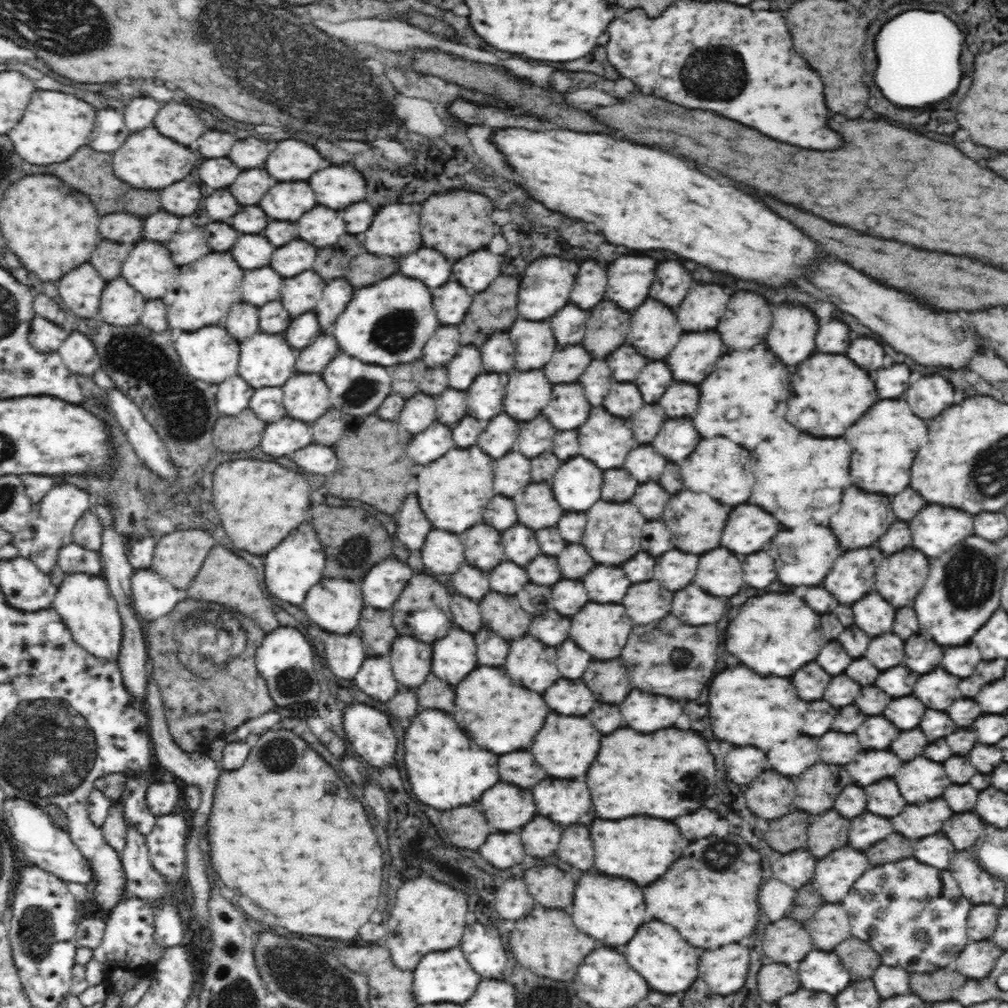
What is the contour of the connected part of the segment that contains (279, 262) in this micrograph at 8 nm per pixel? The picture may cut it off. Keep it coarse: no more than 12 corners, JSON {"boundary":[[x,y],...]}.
{"boundary":[[302,240],[278,248],[270,266],[284,278],[310,270],[316,248]]}

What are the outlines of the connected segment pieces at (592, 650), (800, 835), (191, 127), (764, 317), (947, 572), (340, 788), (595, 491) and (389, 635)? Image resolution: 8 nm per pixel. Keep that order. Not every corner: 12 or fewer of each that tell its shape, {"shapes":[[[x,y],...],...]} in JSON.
{"shapes":[[[586,604],[572,640],[596,660],[622,654],[632,622],[622,604]],[[806,812],[770,820],[766,842],[778,852],[804,848]],[[166,104],[154,126],[186,146],[206,132],[190,106]],[[738,292],[716,332],[728,350],[766,338],[770,304]],[[970,536],[914,600],[920,634],[962,646],[1000,606],[998,546]],[[288,729],[220,776],[214,870],[268,926],[352,940],[382,850]],[[576,456],[554,474],[564,510],[600,500],[602,470]],[[362,610],[354,632],[368,656],[386,656],[398,636],[390,610]]]}

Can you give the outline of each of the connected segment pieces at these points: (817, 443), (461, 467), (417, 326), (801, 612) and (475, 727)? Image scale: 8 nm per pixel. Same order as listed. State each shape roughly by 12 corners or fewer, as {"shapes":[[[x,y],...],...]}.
{"shapes":[[[782,422],[754,450],[752,502],[786,528],[828,522],[844,438]],[[450,450],[418,474],[432,526],[460,534],[494,496],[494,460]],[[394,274],[358,287],[328,328],[340,350],[412,362],[441,326],[430,290]],[[794,594],[750,598],[726,648],[762,676],[816,660],[820,616]],[[504,668],[454,688],[452,716],[478,746],[528,750],[550,712]]]}

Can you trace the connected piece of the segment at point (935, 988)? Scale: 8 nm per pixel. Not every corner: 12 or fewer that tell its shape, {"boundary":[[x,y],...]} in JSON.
{"boundary":[[910,974],[910,986],[922,1000],[946,1000],[954,990],[942,974]]}

